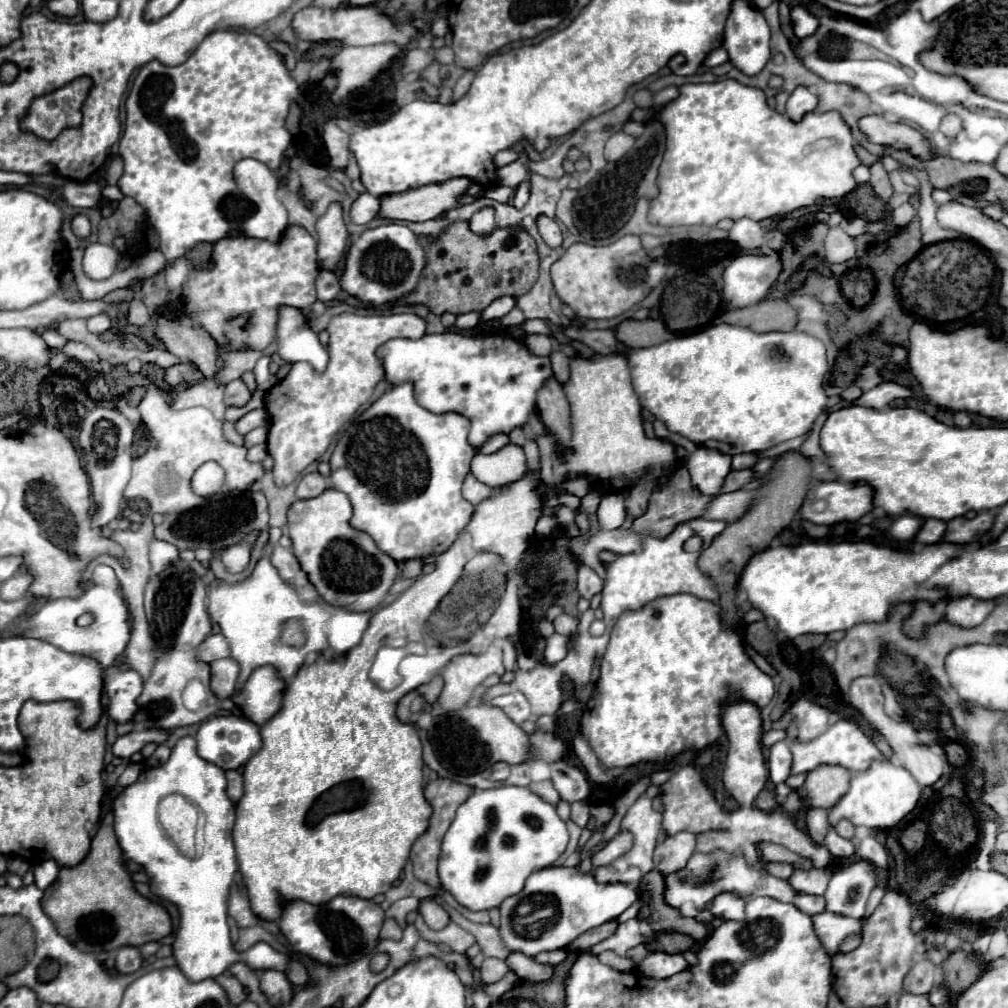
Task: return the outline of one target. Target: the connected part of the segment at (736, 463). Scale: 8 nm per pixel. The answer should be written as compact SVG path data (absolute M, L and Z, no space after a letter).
M741 453L741 455L735 455L733 457L733 463L731 463L731 469L739 471L739 469L751 469L755 463L757 463L757 455L751 455L751 453Z

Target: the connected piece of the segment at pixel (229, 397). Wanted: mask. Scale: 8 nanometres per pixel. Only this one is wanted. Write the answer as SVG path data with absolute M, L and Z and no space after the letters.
M241 379L231 381L231 383L225 385L223 401L225 401L227 407L243 407L249 399L251 399L251 393L249 393L247 385Z

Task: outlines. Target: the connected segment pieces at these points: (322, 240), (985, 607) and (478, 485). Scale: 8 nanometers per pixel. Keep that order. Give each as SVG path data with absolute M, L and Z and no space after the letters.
M333 203L327 213L317 221L317 239L319 239L319 265L321 269L335 271L337 263L343 259L347 249L347 229L343 223L341 205Z
M959 597L959 599L953 599L949 605L947 605L947 613L945 613L945 619L949 623L955 623L955 625L963 625L967 629L979 625L985 621L985 617L999 605L999 599L989 599L989 601L983 601L983 599L975 599L975 597Z
M471 473L467 475L467 479L465 479L465 483L463 483L463 497L465 497L467 501L471 501L473 505L479 505L483 499L491 497L493 493L495 493L495 489L491 489L491 487L487 487L485 483L477 481Z

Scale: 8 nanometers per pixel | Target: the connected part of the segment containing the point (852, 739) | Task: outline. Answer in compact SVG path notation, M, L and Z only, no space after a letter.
M837 721L835 725L831 725L831 729L827 733L823 733L821 737L809 741L809 743L799 743L793 741L791 743L791 755L793 755L793 763L791 763L791 775L799 775L799 773L809 773L811 769L819 767L819 765L841 765L849 771L863 771L867 769L867 765L873 759L881 759L881 751L849 721Z

